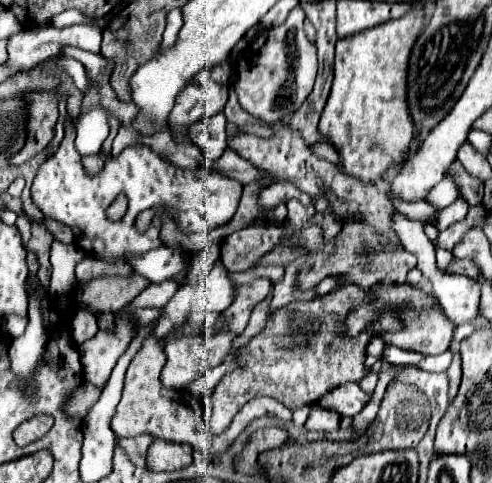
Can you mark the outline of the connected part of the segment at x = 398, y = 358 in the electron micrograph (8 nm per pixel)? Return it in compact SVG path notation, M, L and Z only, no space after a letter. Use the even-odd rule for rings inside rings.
M386 346L381 359L394 364L416 364L420 358L424 358L422 354L416 354L416 352L410 352L402 350L396 346Z

